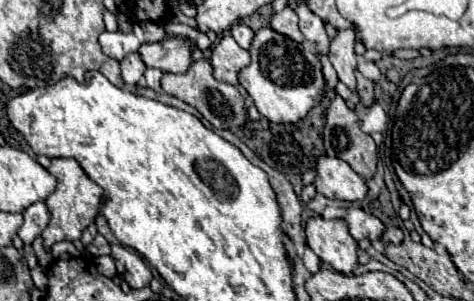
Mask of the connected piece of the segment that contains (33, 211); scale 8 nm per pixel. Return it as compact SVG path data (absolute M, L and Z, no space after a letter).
M38 201L34 205L30 205L26 211L24 211L24 223L18 231L18 237L30 245L42 231L44 227L50 223L50 211L46 207L46 203Z

